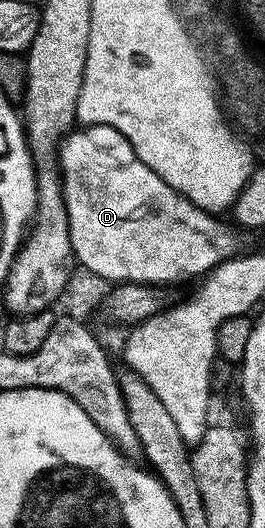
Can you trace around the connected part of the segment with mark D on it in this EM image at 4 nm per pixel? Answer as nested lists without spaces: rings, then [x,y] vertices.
[[[89,125],[70,132],[60,146],[58,163],[70,218],[71,244],[77,263],[87,273],[98,275],[111,284],[169,286],[189,277],[205,277],[222,263],[238,257],[243,249],[244,242],[233,225],[218,221],[221,219],[213,213],[174,191],[160,175],[141,162],[130,141],[117,128]]]

